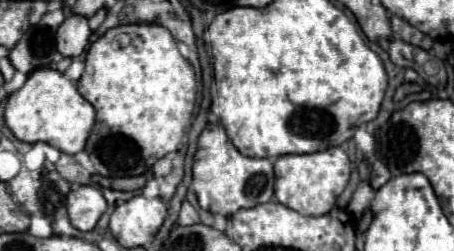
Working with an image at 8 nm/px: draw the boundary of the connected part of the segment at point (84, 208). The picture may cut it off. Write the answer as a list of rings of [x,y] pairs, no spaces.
[[[75,186],[67,194],[69,220],[81,232],[93,230],[105,210],[107,202],[103,198],[103,192],[95,186]]]

